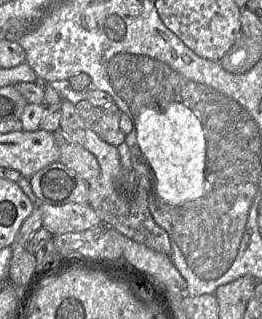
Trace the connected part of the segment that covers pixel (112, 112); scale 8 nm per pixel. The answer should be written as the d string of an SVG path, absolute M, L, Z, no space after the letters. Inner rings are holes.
M84 100L75 104L75 109L85 126L100 139L115 147L125 143L126 134L119 127L123 113L115 104L95 107Z

